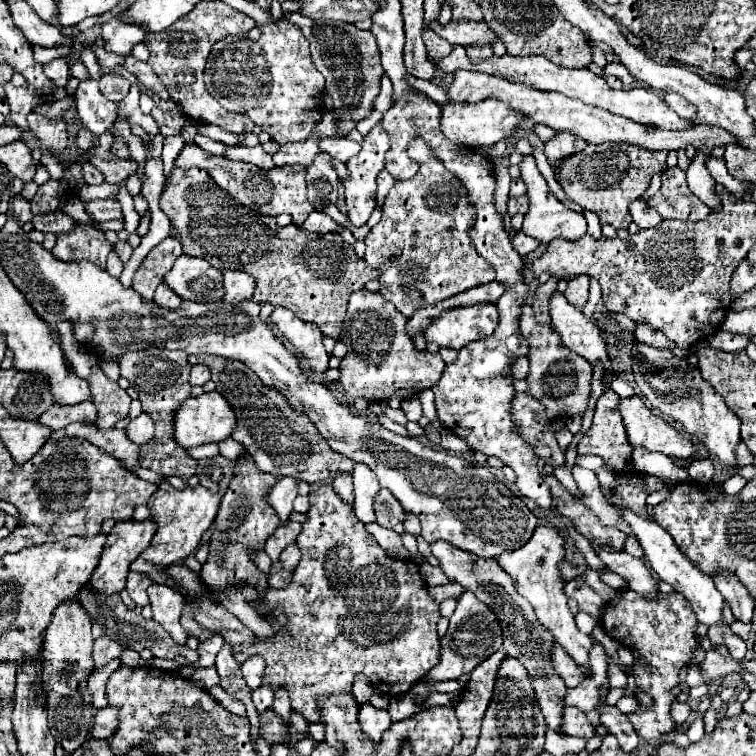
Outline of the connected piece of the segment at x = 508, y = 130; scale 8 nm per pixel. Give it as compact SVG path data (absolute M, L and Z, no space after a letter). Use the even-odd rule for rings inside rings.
M486 98L476 104L448 104L442 108L442 132L448 136L448 140L456 142L458 146L492 146L500 140L512 138L514 132L522 128L524 114L520 110L510 108L506 102L500 102L498 98Z

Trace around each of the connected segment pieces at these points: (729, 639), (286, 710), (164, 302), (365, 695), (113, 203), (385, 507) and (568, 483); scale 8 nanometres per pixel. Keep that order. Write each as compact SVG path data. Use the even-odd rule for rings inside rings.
M724 628L724 638L726 638L726 648L728 648L730 656L742 660L742 658L746 656L746 650L748 650L748 648L746 648L746 642L744 642L742 638L734 636L734 634L730 632L730 628Z
M280 688L280 690L276 692L276 696L274 696L274 710L276 710L278 716L282 716L282 718L286 718L286 720L290 718L292 706L290 706L290 698L288 698L286 688Z
M160 284L160 286L156 288L154 302L156 302L158 306L168 308L168 310L176 310L176 306L180 306L182 300L180 300L180 296L178 296L174 290L170 290L166 284Z
M358 674L354 680L354 686L352 686L352 692L360 704L366 704L366 702L370 702L370 696L374 694L374 686L370 684L370 680L366 676Z
M92 200L92 202L84 202L84 206L86 206L86 212L100 222L124 218L118 200Z
M382 488L379 491L378 496L374 498L374 512L376 512L376 522L382 528L390 528L398 534L404 534L406 512L402 504L392 496L390 490Z
M566 465L557 467L553 474L558 478L558 482L560 482L560 484L570 492L570 494L582 496L582 494L580 494L580 490L578 490L578 486L576 486L576 480L574 480L574 476L572 476L571 468L568 468Z

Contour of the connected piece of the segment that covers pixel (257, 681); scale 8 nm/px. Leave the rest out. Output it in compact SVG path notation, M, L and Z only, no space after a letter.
M250 658L250 660L244 662L244 666L240 668L240 670L242 670L242 678L244 678L244 682L246 682L246 686L248 686L250 690L260 688L264 668L266 668L264 658Z

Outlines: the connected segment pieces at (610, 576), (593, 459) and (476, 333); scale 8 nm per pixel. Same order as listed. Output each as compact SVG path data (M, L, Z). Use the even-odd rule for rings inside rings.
M610 570L600 572L600 576L602 576L602 580L604 580L608 586L612 586L614 590L626 590L626 588L628 588L628 582L626 582L624 578L620 578L618 574L610 572Z
M576 456L576 466L580 466L580 468L588 468L588 470L596 470L596 468L600 468L600 466L604 466L602 464L602 460L598 458L598 456Z
M472 304L442 312L424 332L426 340L438 346L460 350L472 340L492 334L498 326L498 308L494 304Z

